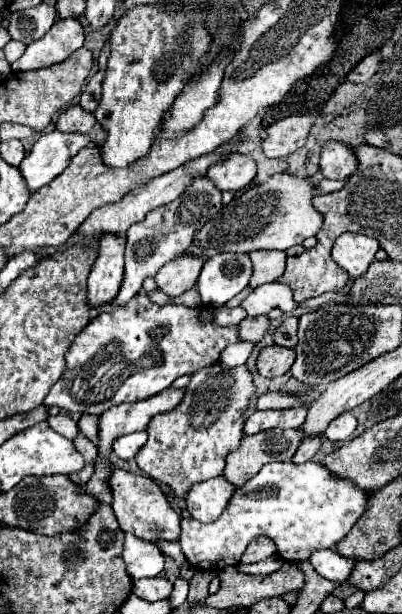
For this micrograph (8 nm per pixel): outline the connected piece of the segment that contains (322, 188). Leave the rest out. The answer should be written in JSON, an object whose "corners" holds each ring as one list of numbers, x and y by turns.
{"corners":[[321,179,321,181,317,181,315,185,317,185,317,191,319,191,319,193,331,193,331,191,337,191,337,189,345,187,345,183,347,183,347,181,329,181,329,179]]}

